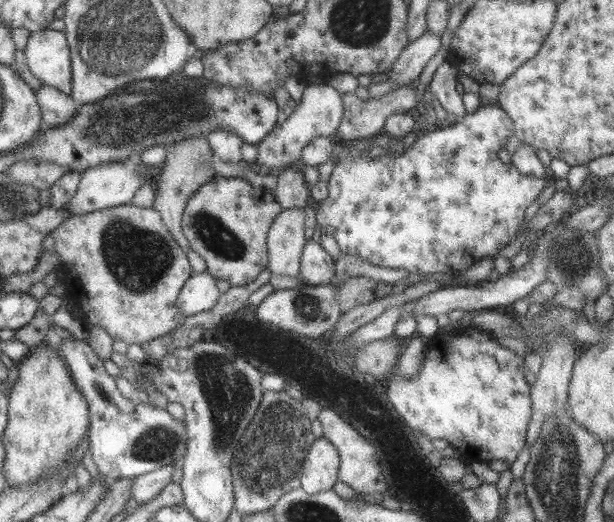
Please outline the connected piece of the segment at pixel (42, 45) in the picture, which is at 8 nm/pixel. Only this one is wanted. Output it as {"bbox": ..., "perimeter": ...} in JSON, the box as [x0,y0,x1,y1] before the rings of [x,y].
{"bbox":[24,30,72,95],"perimeter":[[[64,30],[30,32],[24,52],[32,74],[43,84],[72,95],[72,59]]]}

